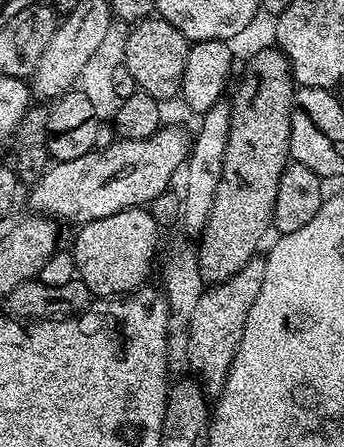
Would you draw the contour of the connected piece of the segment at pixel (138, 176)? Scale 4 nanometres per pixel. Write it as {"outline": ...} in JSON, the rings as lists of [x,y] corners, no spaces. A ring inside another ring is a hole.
{"outline":[[[170,124],[145,140],[117,140],[109,148],[79,156],[77,160],[55,162],[43,179],[32,185],[31,206],[36,215],[82,224],[92,222],[131,206],[146,207],[153,199],[172,189],[175,173],[184,169],[189,157],[189,138]]]}

